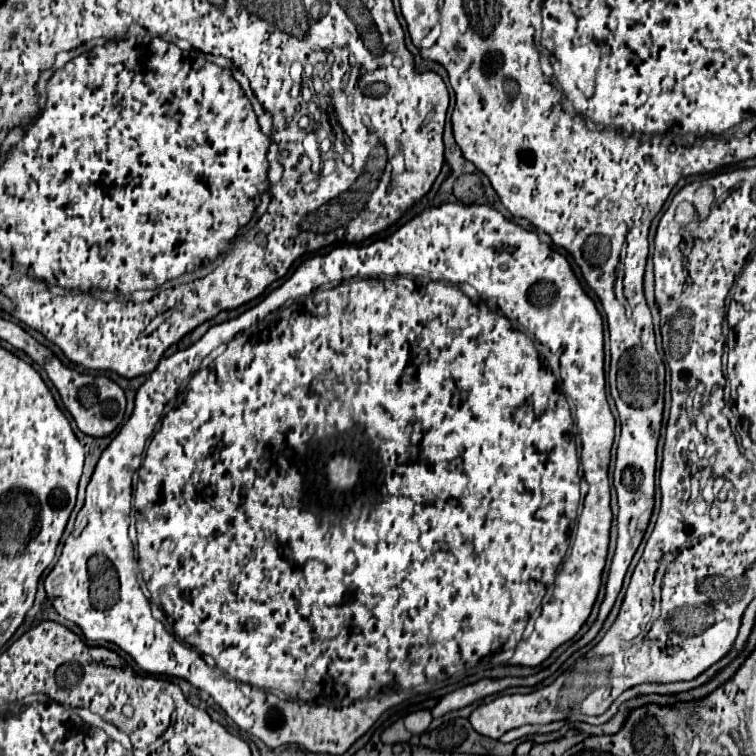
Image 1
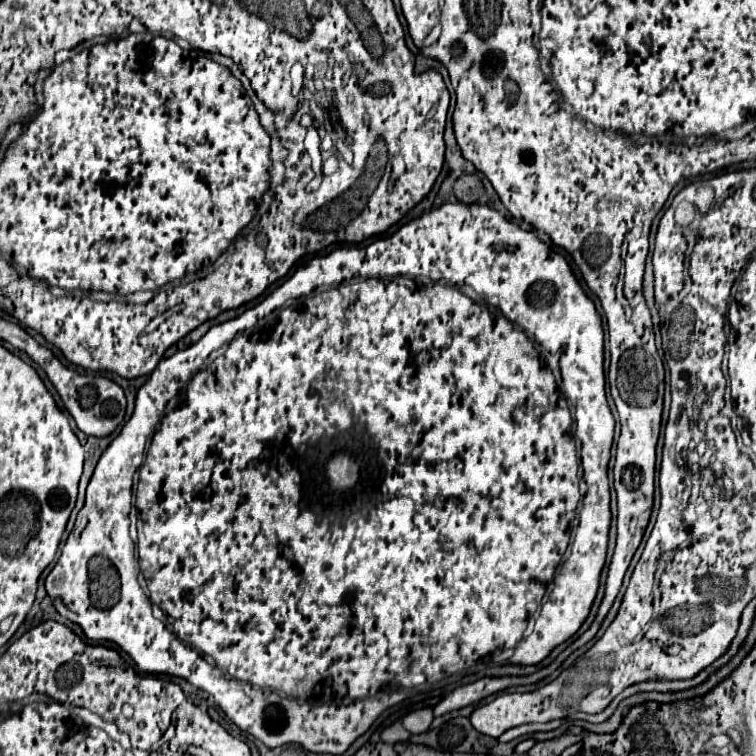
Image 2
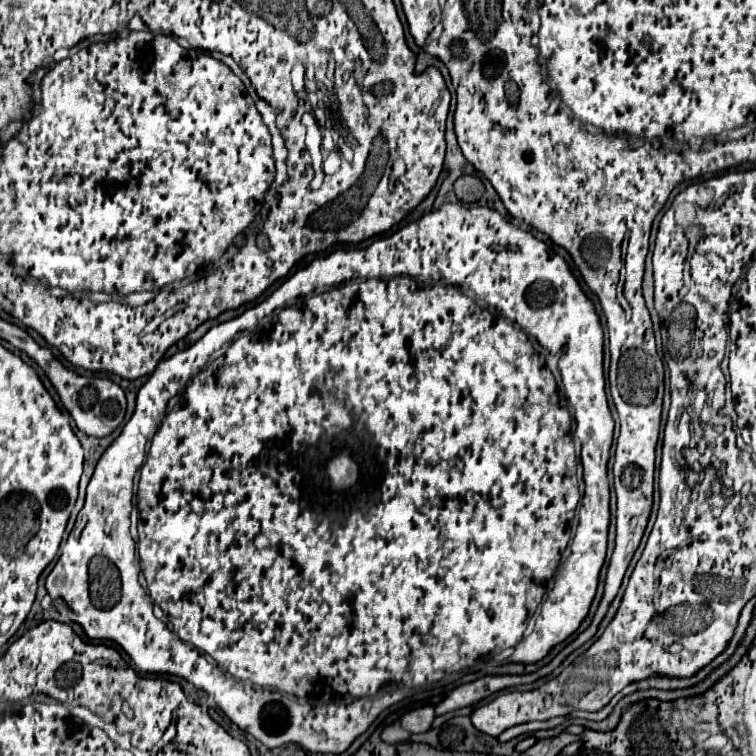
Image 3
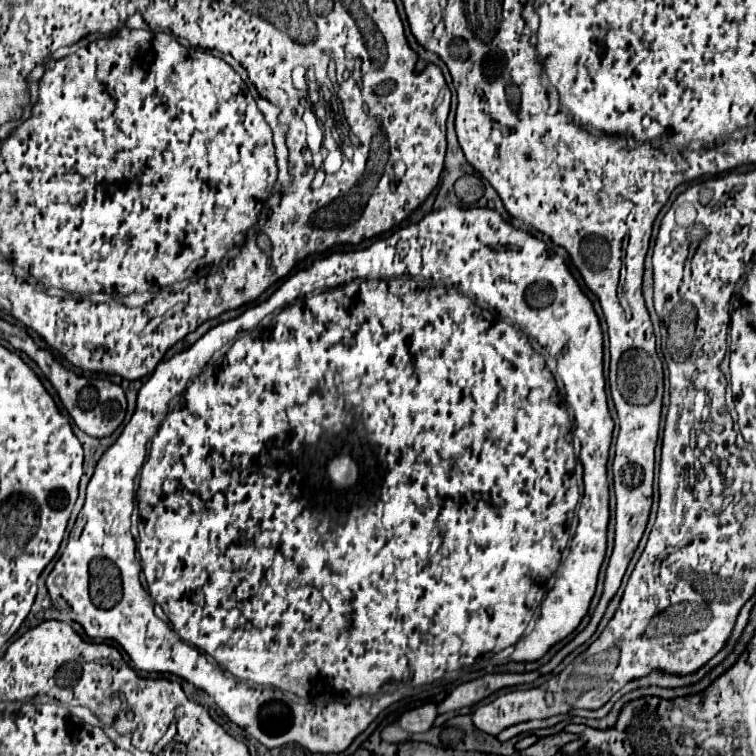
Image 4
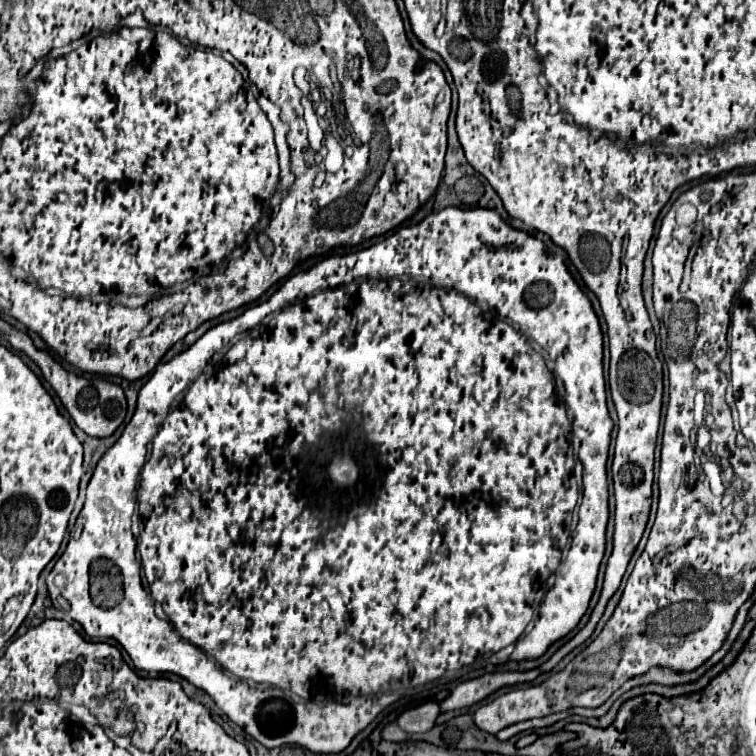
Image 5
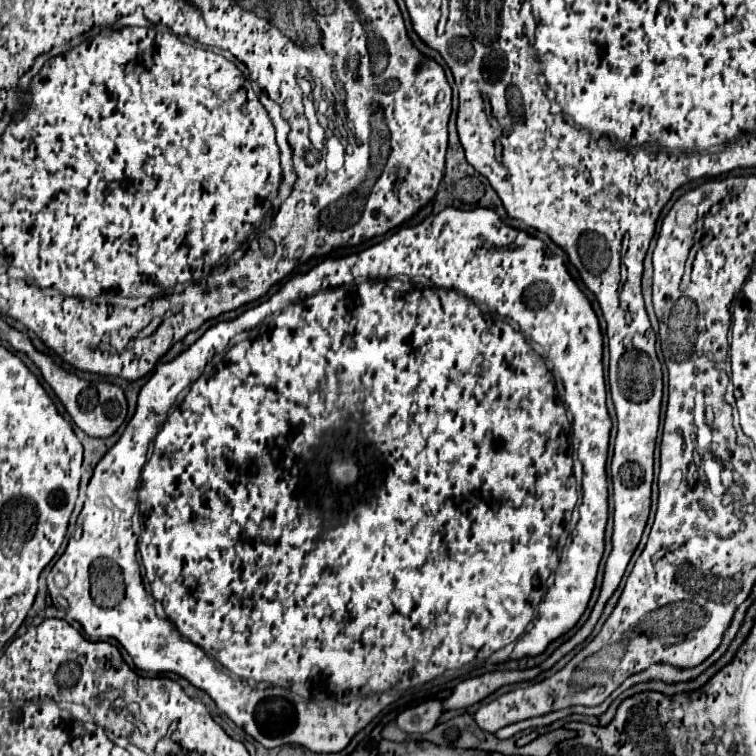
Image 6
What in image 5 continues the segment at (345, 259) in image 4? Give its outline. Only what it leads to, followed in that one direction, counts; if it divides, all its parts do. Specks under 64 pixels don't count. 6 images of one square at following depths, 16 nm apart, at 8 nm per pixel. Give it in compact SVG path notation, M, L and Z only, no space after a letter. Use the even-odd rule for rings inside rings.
M452 205L452 206L448 206L448 208L444 208L444 210L440 210L440 212L436 212L436 214L428 214L428 216L426 216L426 218L424 218L424 220L422 220L422 222L420 222L420 224L414 224L414 226L404 226L404 228L400 228L400 230L396 230L396 232L394 232L394 234L392 234L392 236L388 236L388 238L384 238L384 240L382 240L382 242L376 242L376 244L374 244L374 246L370 246L370 248L366 248L366 250L358 250L358 252L350 252L350 254L342 254L342 256L340 256L340 254L338 254L338 256L328 256L328 258L324 258L324 260L320 260L320 262L316 262L316 264L314 264L314 266L312 266L312 268L310 268L310 270L308 270L308 272L300 272L300 274L296 274L296 276L292 276L292 278L290 278L290 280L288 280L288 282L286 282L286 284L282 284L282 286L280 286L280 290L278 290L278 292L276 292L276 294L272 294L272 298L268 298L268 300L266 300L266 302L262 302L262 304L258 304L258 306L254 306L254 308L249 308L249 309L248 309L248 310L246 310L246 311L245 311L245 312L244 312L244 314L242 314L242 315L240 315L240 316L239 316L239 317L237 317L237 318L235 318L235 319L233 319L233 320L230 320L230 321L228 321L228 322L220 322L220 324L216 324L216 326L212 326L212 328L210 328L210 330L208 330L208 332L206 332L206 334L204 334L204 336L202 336L202 338L200 338L200 340L196 340L196 344L192 344L192 346L190 346L190 348L188 348L188 350L184 350L184 352L182 352L182 354L178 354L178 356L176 356L176 358L172 358L172 360L170 360L170 362L164 362L164 364L158 364L158 366L156 366L156 370L154 370L154 374L152 374L152 376L150 376L150 380L148 380L148 382L146 382L146 384L144 384L144 386L142 386L142 388L140 388L140 394L138 394L138 406L136 406L136 412L134 412L134 416L132 416L132 420L130 420L130 422L128 422L128 424L126 424L126 428L124 428L124 432L122 432L122 436L120 436L120 438L118 438L118 442L116 442L116 444L114 444L114 446L112 446L112 448L110 448L110 450L108 450L108 452L106 452L106 454L104 454L104 456L102 456L102 458L100 458L100 462L98 462L98 464L96 464L96 470L94 470L94 474L92 474L92 478L91 478L91 479L90 479L90 484L88 484L88 486L87 486L87 489L86 489L86 500L85 500L85 502L84 502L84 506L83 506L83 508L82 508L82 510L81 510L81 512L80 512L80 514L79 514L79 516L78 516L78 518L77 518L77 521L76 521L76 524L75 524L75 528L74 528L74 531L73 531L73 532L72 532L72 534L71 534L71 538L70 538L70 542L68 542L68 546L66 546L66 550L64 550L64 558L62 558L62 556L60 556L60 558L58 558L58 562L56 562L56 566L54 566L54 570L52 570L52 571L51 571L51 572L50 572L50 574L49 574L49 577L48 577L48 578L47 578L47 579L46 579L46 585L47 585L47 590L48 590L48 595L49 595L49 597L50 597L50 598L52 598L52 604L54 604L54 608L58 608L58 610L62 610L62 612L64 612L64 614L68 614L68 616L70 616L70 618L71 618L71 623L72 623L72 625L73 625L73 627L74 627L74 629L75 629L75 630L76 630L76 631L77 631L77 632L78 632L78 633L79 633L79 634L80 634L80 635L81 635L81 636L82 636L82 637L83 637L83 638L84 638L84 639L85 639L85 640L88 640L88 641L90 641L90 642L103 642L103 641L106 641L106 640L108 640L108 639L111 639L111 638L114 638L114 640L118 640L118 642L120 642L120 644L122 644L122 648L124 648L124 650L126 650L126 652L128 652L128 654L130 654L130 658L132 658L132 660L134 660L134 666L136 666L136 668L138 668L138 670L142 670L142 671L146 671L146 672L174 672L174 674L178 674L178 676L184 676L184 678L186 678L186 680L188 680L188 682L190 682L190 684L194 684L194 686L196 686L196 688L202 688L202 690L204 690L204 692L206 692L206 694L210 694L210 698L212 698L212 700L214 700L214 702L216 702L216 704L218 704L218 708L220 708L220 710L222 710L222 712L224 712L224 714L226 714L226 716L228 716L228 718L230 718L230 720L232 720L232 722L234 722L234 724L238 724L238 726L240 726L240 728L244 728L244 730L246 730L246 732L248 732L248 734L250 734L250 736L252 736L252 738L256 738L256 740L258 740L258 742L260 742L260 744L264 744L264 746L266 746L266 748L276 748L276 746L282 746L282 744L300 744L300 746L304 746L304 748L308 748L308 750L310 750L310 752L324 752L324 754L330 754L330 752L342 752L342 750L344 750L344 748L346 748L346 746L348 746L348 744L350 744L350 740L352 740L352 738L354 738L354 736L356 736L356 734L358 734L358 732L360 732L360 730L364 730L364 728L366 728L366 726L368 726L368 724L370 724L370 722L372 722L372 720L374 720L374 718L376 718L376 716L378 716L378 714L374 714L374 712L372 712L372 708L378 708L378 710L380 710L380 712L382 712L382 710L384 710L384 708L386 708L386 706L388 706L388 704L392 704L392 702L396 702L396 700L398 700L398 698L402 698L402 694L404 694L404 692L390 692L390 690L394 690L394 688L398 688L398 686L402 686L402 684L408 684L408 686L422 686L422 684L426 684L426 682L432 682L432 680L436 680L436 678L440 678L440 676L442 676L442 674L444 674L444 672L446 672L446 670L458 670L458 668L462 668L462 666L464 666L464 664L470 664L470 662L472 662L472 660L474 660L474 658L476 658L476 656L478 656L478 652L482 652L482 650L486 650L486 648L488 648L488 650L492 650L492 652L496 652L496 650L500 650L500 648L504 648L504 646L508 646L508 644L512 644L512 642L516 642L516 640L518 640L518 638L520 638L520 636L522 636L522 634L524 634L524 630L526 630L526 626L528 626L528 622L530 622L530 620L532 620L532 616L534 616L534 610L536 610L536 608L538 608L538 611L539 611L539 612L538 612L538 620L536 620L536 622L534 622L534 628L532 628L532 632L530 632L530 634L526 634L526 636L522 636L522 638L520 638L520 640L518 640L518 642L516 642L516 648L514 648L514 660L524 660L524 658L538 658L538 656L542 656L542 654L544 654L544 652L546 652L546 650L548 650L548 646L550 646L550 644L552 644L552 642L556 642L556 640L560 640L560 638L562 638L562 636L566 636L566 634L568 634L568 632L570 632L570 630L572 630L572 628L574 628L574 626L576 626L576 624L578 624L578 622L580 622L580 618L582 618L582 616L584 616L584 612L586 612L586 608L588 608L588 602L590 602L590 598L592 598L592 592L594 592L594 588L596 588L596 576L598 576L598 568L600 568L600 562L602 562L602 556L604 556L604 546L606 546L606 524L608 524L608 480L606 480L606 460L608 460L608 446L610 446L610 432L612 432L612 428L613 428L613 426L614 426L614 424L613 424L613 421L612 421L612 419L611 419L611 417L610 417L610 414L609 414L609 411L608 411L608 408L607 408L607 395L606 395L606 390L604 390L604 371L603 371L603 332L602 332L602 330L600 330L600 322L598 322L598 316L596 316L596 314L594 314L594 310L592 310L592 304L590 304L590 300L588 300L588 298L586 298L586 294L584 294L584 292L582 292L582 290L580 290L580 286L578 286L578 284L576 284L576 280L574 280L574 278L572 278L572 276L570 276L570 274L568 274L568 268L566 268L566 264L564 264L564 258L560 258L560 256L556 256L556 254L548 254L548 250L546 250L546 246L544 246L544 242L542 242L542 240L538 240L538 238L534 238L534 236L530 236L530 234L528 234L528 232L522 232L522 230L516 230L516 228L512 228L512 226L508 226L508 224L506 224L506 222L504 222L504 220L502 220L502 218L500 218L500 216L498 216L498 214L496 214L496 212L494 212L494 210L488 210L488 208L487 208L487 207L479 207L479 206L478 206L478 205L475 205L475 206L472 206L472 208L470 208L470 209L464 209L464 208L461 208L461 207L459 207L459 206L453 206L453 205ZM396 276L398 276L398 279L396 279ZM408 276L412 276L412 278L408 278ZM372 280L374 280L374 282L372 282ZM384 280L389 280L389 282L388 282L388 281L384 281ZM401 280L402 280L402 281L401 281ZM428 280L430 280L430 282L432 282L432 284L428 284ZM416 282L424 282L424 284L416 284ZM434 284L436 284L436 286L440 286L440 288L436 288L436 286L434 286ZM454 288L456 288L456 290L458 290L458 292L456 292L456 290L454 290ZM460 292L464 292L464 294L460 294ZM360 296L362 296L362 298L360 298ZM468 296L472 296L472 298L468 298ZM474 300L476 300L476 302L478 302L478 304L476 304L476 302L474 302ZM484 306L486 306L486 308L484 308ZM488 310L490 310L490 312L488 312ZM492 312L496 312L496 314L492 314ZM498 316L504 316L504 320L502 320L502 318L498 318ZM366 322L368 322L368 324L366 324ZM508 322L510 322L510 324L508 324ZM512 324L514 324L514 326L518 326L518 328L520 328L520 330L516 330L516 328L512 328ZM366 326L370 326L370 328L366 328ZM522 332L524 332L524 334L522 334ZM224 336L226 336L226 338L224 338ZM236 336L246 336L246 338L242 338L242 340L238 340L238 342L234 342L234 344L232 344L232 346L230 346L230 348L228 348L228 352L224 352L224 354L222 354L222 358L218 358L218 362L214 362L214 360L212 360L212 362L210 362L210 366L208 366L208 368L206 368L206 372L204 372L204 374L202 374L202 376L200 376L200 372L202 372L202 370L204 370L204 364L206 364L206 362L208 362L208 360L210 360L210 358L212 358L212 356L214 356L214 354L216 354L216 352L218 352L218 350L222 350L222 348L224 348L224 346L226 346L226 344L228 344L228 342L230 342L230 340L232 340L232 338L236 338ZM526 336L528 336L528 338L526 338ZM222 340L224 340L224 344L222 344ZM368 340L370 340L370 342L368 342ZM320 352L324 352L324 354L326 354L326 356L324 356L324 354L320 354ZM538 353L539 353L539 354L538 354ZM328 356L330 356L330 358L328 358ZM542 356L544 356L544 357L546 357L546 356L547 356L547 358L552 358L552 360L554 360L554 366L556 366L556 368L554 368L554 372L556 372L556 376L558 376L558 378L560 378L560 380L562 380L562 382L564 382L564 386L565 386L565 395L564 395L564 397L563 397L563 402L562 402L562 400L560 400L560 396L558 396L558 392L556 392L556 384L554 384L554 376L552 376L552 372L550 372L550 370L548 370L548 368L546 368L546 362L544 362L544 358L542 358ZM522 368L524 368L524 372L522 372ZM196 376L200 376L200 378L198 378L198 382L192 382L192 380L196 380ZM190 382L192 382L192 384L190 384ZM188 384L190 384L190 390L188 390L188 394L186 394L186 396L184 396L184 400L182 400L182 404L180 404L180 406L178 406L178 410L172 410L172 412L170 412L170 414L168 414L168 408L170 408L170 404L172 404L172 402L174 402L174 398L176 398L176 396L178 396L178 394L180 394L180 392L182 392L182 390L184 390L184 388L188 388ZM196 398L198 398L198 402L196 402ZM304 400L308 400L308 412L304 412ZM194 402L196 402L196 404L194 404ZM190 404L192 404L192 406L190 406ZM564 404L565 404L565 405L566 405L566 406L568 406L568 408L570 408L570 410L572 410L572 416L574 416L574 418L573 418L573 427L572 427L572 434L573 434L573 436L574 436L574 437L576 437L576 438L578 438L578 439L579 439L579 440L580 440L580 448L579 448L579 451L578 451L578 455L577 455L577 458L578 458L578 460L579 460L579 461L580 461L580 462L582 462L582 466L584 466L584 480L582 480L582 504L580 504L580 506L579 506L579 521L578 521L578 524L577 524L577 526L576 526L576 530L575 530L575 533L574 533L574 536L573 536L573 538L572 538L572 546L570 546L570 550L568 550L568 562L560 562L560 554L562 554L562 550L564 550L564 546L566 546L566 540L568 540L568 532L566 532L566 526L564 526L564 524L566 524L566 518L568 518L568 516L570 516L570 514L572 514L572 510L574 510L574 506L576 506L576 502L578 502L578 486L576 486L576 478L574 478L574 474L572 474L572 468L574 468L574 458L572 458L572 444L570 444L570 420L568 420L568 416L566 416L566 406L564 406ZM166 416L168 416L168 418L166 418ZM165 418L166 418L166 422L164 422L164 420L165 420ZM162 422L164 422L164 424L162 424ZM160 424L162 424L162 428L160 428ZM152 428L160 428L160 432L158 432L158 434L156 434L156 438L154 438L154 448L152 448L152 456L150 456L150 458L148 458L148 462L146 462L146 452L148 452L148 440L152 440ZM144 462L146 462L146 464L144 464ZM142 466L144 466L144 468L142 468ZM206 466L208 466L208 468L206 468ZM140 468L142 468L142 474L140 474ZM139 476L140 476L140 488L138 488L138 508L140 508L140 513L139 513L139 510L135 510L135 506L136 506L136 502L137 502L137 490L136 490L136 483L137 483L137 479L138 479L138 477L139 477ZM508 496L509 496L509 498L507 498L507 497L508 497ZM502 499L503 499L503 501L507 501L507 500L508 500L508 502L504 502L504 504L506 504L506 509L504 509L504 504L500 504L500 503L502 503L502 502L500 502L500 501L501 501L501 500L502 500ZM134 510L135 510L135 513L134 513ZM86 514L88 514L88 516L86 516ZM132 514L133 514L133 516L132 516ZM140 514L142 514L142 516L144 516L144 530L142 530L142 532L140 532L140 529L139 529L139 526L140 526L140 523L141 523L141 520L142 520L142 517L141 517L141 515L140 515ZM130 516L132 516L132 518L131 518L131 521L132 521L132 525L131 525L131 530L130 530ZM490 522L492 522L492 524L490 524ZM132 532L133 532L133 534L134 534L134 535L135 535L135 536L136 536L136 537L138 537L138 536L139 536L139 533L140 533L140 540L138 540L138 552L140 552L140 555L139 555L139 554L136 554L136 552L137 552L137 538L136 538L136 537L135 537L135 536L134 536L134 535L133 535L133 534L132 534ZM520 544L524 544L524 546L520 546ZM192 548L194 548L194 550L192 550ZM198 554L200 554L200 556L198 556ZM136 558L142 558L142 566L144 566L144 570L143 570L143 567L141 567L141 564L140 564L140 562L139 562L139 561L136 561ZM490 562L492 562L492 564L490 564ZM558 564L560 564L560 566L558 566ZM556 568L558 568L558 570L556 570ZM554 570L556 570L556 571L555 571L555 572L554 572ZM552 572L554 572L554 576L556 576L556 582L554 582L554 588L550 588L550 590L548 590L548 592L550 592L550 594L546 594L546 580L548 580L548 576L550 576L550 574L552 574ZM84 574L86 574L86 576L84 576ZM140 574L141 574L141 577L140 577ZM145 574L146 574L146 578L145 578ZM147 580L148 580L148 582L147 582ZM142 584L143 584L143 586L142 586ZM149 584L150 584L150 594L152 594L152 598L154 598L154 600L156 600L156 603L155 603L155 605L154 605L154 600L152 600L152 598L150 598L150 596L148 596L148 592L146 592L146 590L149 590ZM144 587L145 587L145 589L146 589L146 590L144 590ZM64 590L66 590L66 592L64 592ZM464 594L466 594L466 596L464 596ZM544 594L546 594L546 595L545 595L545 597L544 597L544 599L543 599L543 600L542 600L542 596L544 596ZM540 600L542 600L542 602L541 602L541 603L540 603ZM157 602L160 602L160 603L157 603ZM161 604L162 604L162 606L161 606ZM538 604L540 604L540 605L539 605L539 607L538 607ZM154 608L155 608L155 614L154 614ZM163 608L164 608L164 610L163 610ZM114 610L118 610L118 612L114 612ZM165 612L166 612L166 614L165 614ZM464 612L466 612L466 614L464 614ZM462 614L464 614L464 618L466 618L466 620L464 620L464 618L462 618ZM156 615L157 615L157 616L156 616ZM167 616L168 616L168 618L167 618ZM158 617L159 617L159 618L158 618ZM160 619L163 619L163 620L160 620ZM167 619L168 619L168 620L170 620L170 622L172 622L172 624L174 624L174 628L176 628L176 630L178 630L178 632L180 632L180 634L178 634L178 632L176 632L176 630L174 630L174 628L172 628L172 624L168 624L168 622L166 622L166 620L167 620ZM104 620L106 620L106 632L102 632L102 630L104 630ZM92 628L94 628L94 630L92 630ZM472 630L474 630L474 632L476 632L476 634L472 634ZM180 636L182 636L182 638L186 638L186 640L180 640ZM188 642L192 642L192 644L188 644ZM182 644L184 644L184 646L182 646ZM196 646L198 646L198 648L196 648ZM174 648L176 648L176 650L174 650ZM200 648L202 648L202 652L200 652ZM204 652L206 652L206 654L208 654L208 656L212 656L212 658L214 658L214 660L216 660L216 662L218 662L218 664L220 664L220 666L222 666L222 668L226 668L226 670L230 670L230 672L232 672L232 674L234 674L234 676L236 676L236 686L234 686L234 678L232 678L232 676L230 676L230 674L226 674L226 672L222 672L222 670L220 670L220 668L218 668L218 666L216 666L216 664L214 664L214 662L212 662L212 660L210 660L210 658L208 658L208 656L206 656L206 654L204 654ZM170 664L172 664L172 666L170 666ZM248 682L256 682L256 684L270 684L270 686L264 686L264 688L256 688L256 686L248 686ZM268 688L280 688L280 690L286 690L286 692L268 692ZM264 690L266 690L266 692L264 692ZM238 692L242 692L242 702L240 702L240 698L238 698ZM334 692L350 692L350 696L352 696L352 698L350 698L350 702L342 702L342 700L344 700L344 698L342 698L342 696L340 696L340 698L338 698L338 696L334 696Z

